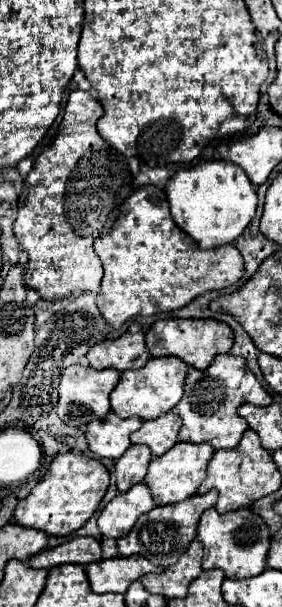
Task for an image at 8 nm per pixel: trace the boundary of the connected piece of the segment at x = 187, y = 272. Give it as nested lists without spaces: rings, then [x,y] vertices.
[[[141,186],[127,198],[123,216],[119,216],[115,228],[95,240],[95,252],[105,268],[97,306],[113,328],[121,328],[125,320],[137,314],[153,316],[157,312],[183,308],[209,290],[233,286],[243,274],[239,250],[233,244],[209,250],[199,248],[197,242],[173,222],[165,192],[157,186]]]

